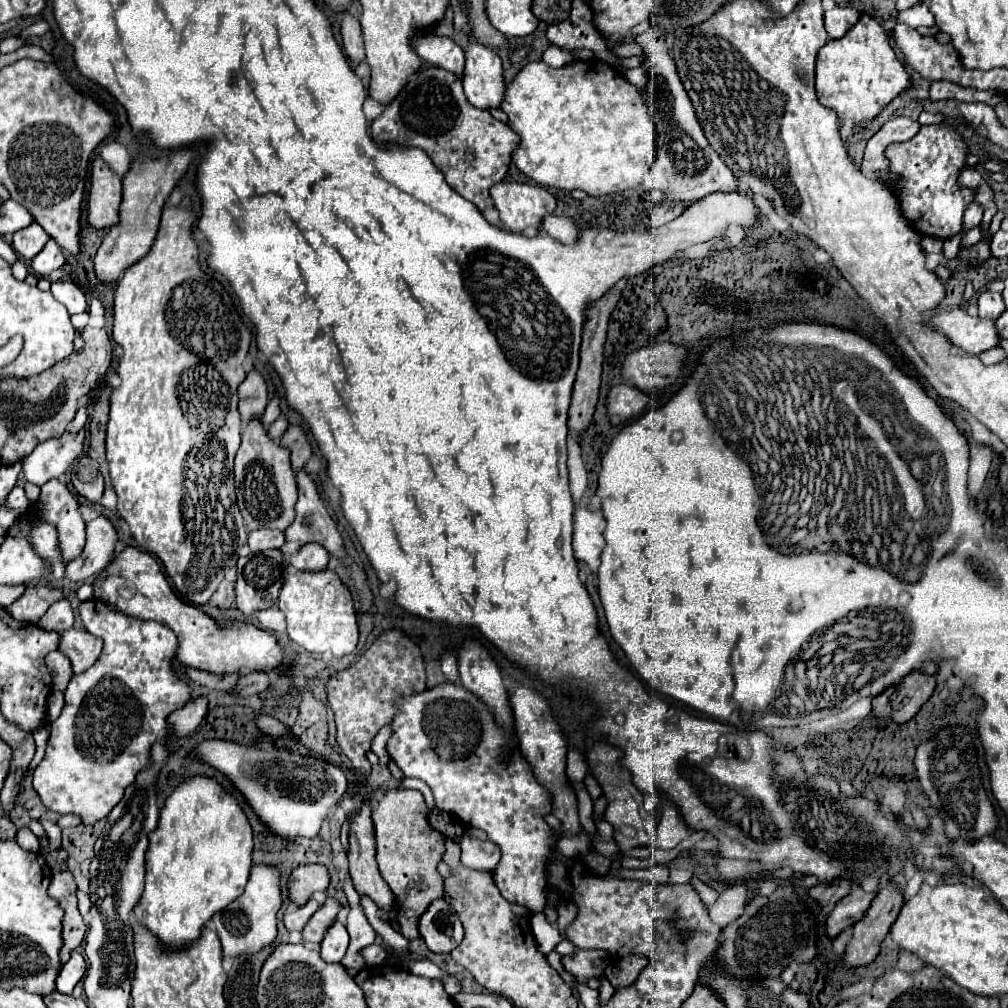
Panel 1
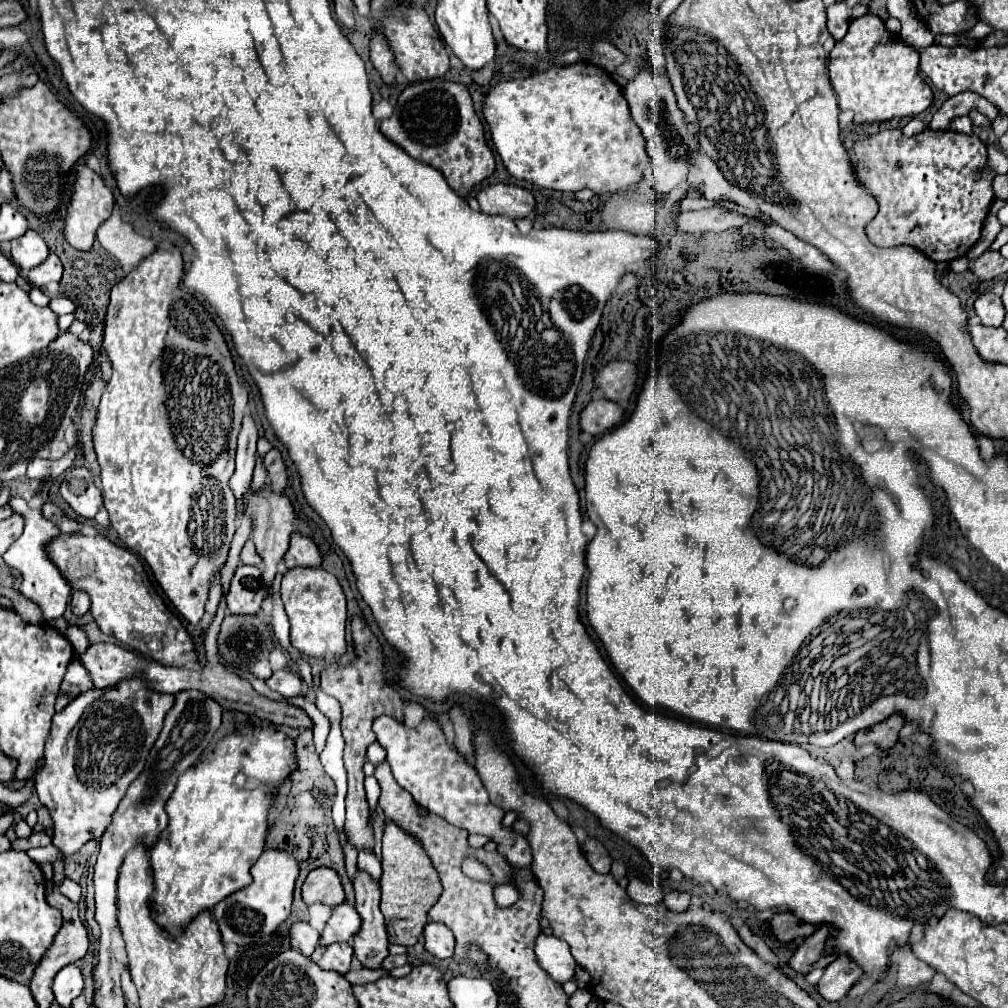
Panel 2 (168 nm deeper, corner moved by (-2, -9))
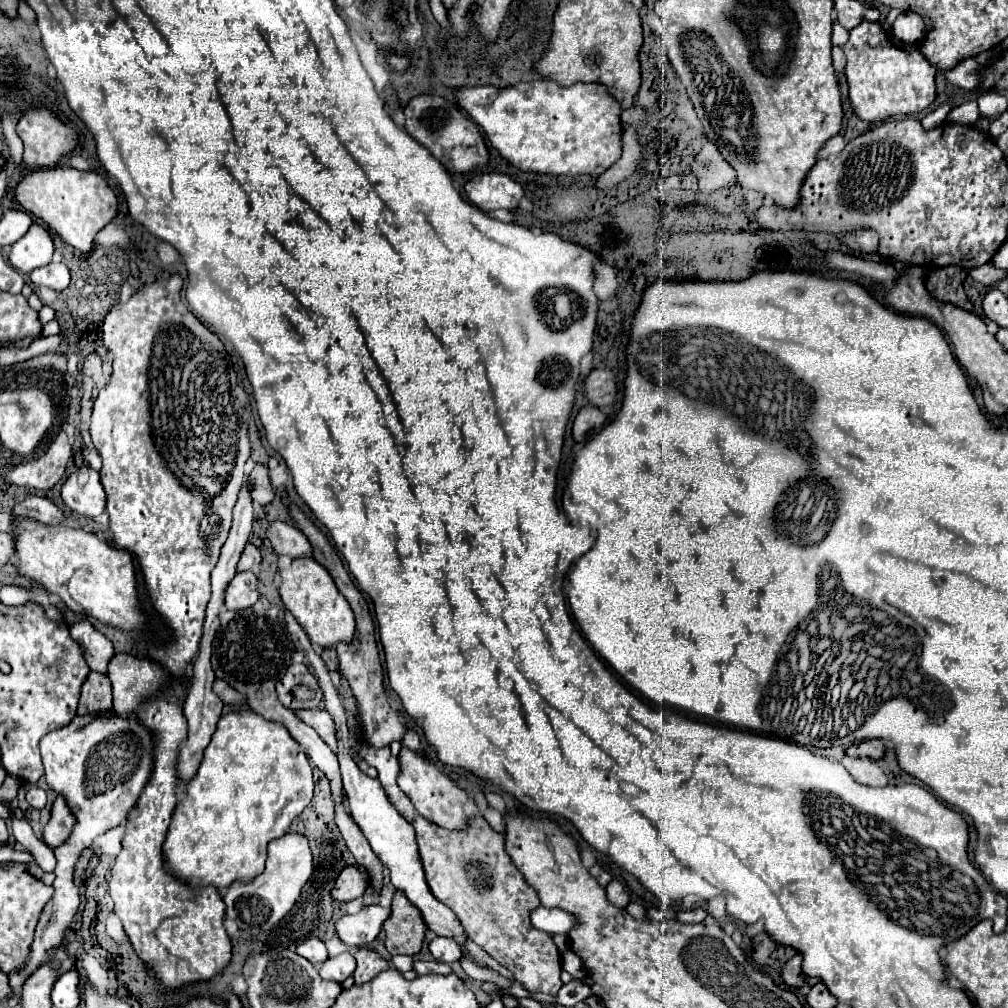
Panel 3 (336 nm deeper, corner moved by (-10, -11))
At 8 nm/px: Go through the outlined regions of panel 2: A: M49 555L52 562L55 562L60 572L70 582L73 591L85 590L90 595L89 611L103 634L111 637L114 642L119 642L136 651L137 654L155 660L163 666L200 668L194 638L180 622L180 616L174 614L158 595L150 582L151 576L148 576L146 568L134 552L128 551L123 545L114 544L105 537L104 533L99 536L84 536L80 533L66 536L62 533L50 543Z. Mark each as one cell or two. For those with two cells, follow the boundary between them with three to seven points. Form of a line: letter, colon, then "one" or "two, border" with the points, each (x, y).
A: one

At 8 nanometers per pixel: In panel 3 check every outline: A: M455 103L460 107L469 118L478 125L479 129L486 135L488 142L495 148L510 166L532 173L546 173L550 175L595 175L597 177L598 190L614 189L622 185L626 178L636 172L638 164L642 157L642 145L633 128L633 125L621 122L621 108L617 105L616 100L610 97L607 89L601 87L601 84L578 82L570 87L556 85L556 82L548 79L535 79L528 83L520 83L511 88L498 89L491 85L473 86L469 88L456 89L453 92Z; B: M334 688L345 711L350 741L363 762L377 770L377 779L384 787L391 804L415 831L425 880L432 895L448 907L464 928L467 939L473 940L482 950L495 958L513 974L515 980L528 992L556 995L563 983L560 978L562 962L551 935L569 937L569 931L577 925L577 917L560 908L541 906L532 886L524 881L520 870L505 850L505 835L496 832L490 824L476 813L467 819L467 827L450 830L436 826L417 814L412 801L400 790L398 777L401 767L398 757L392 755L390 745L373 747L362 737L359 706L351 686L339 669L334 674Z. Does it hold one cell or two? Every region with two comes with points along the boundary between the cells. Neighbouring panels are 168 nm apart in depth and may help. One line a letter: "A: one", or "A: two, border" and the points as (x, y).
A: two, border (621, 122), (620, 143), (622, 152), (618, 159), (597, 177)
B: two, border (540, 906), (529, 915), (531, 923), (537, 929), (541, 929), (550, 935)

